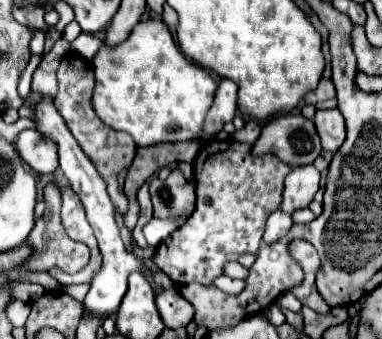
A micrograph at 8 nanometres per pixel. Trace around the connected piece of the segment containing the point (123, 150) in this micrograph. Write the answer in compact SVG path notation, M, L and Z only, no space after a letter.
M69 52L69 56L65 56L65 60L61 62L61 66L57 70L57 80L59 80L59 90L55 98L57 110L65 118L69 130L73 132L73 136L79 142L79 146L83 148L83 152L93 160L99 174L109 184L115 182L119 178L119 174L131 166L137 146L129 134L115 132L115 130L103 126L103 122L97 118L95 110L91 108L91 90L95 86L91 62L75 56L75 52Z

